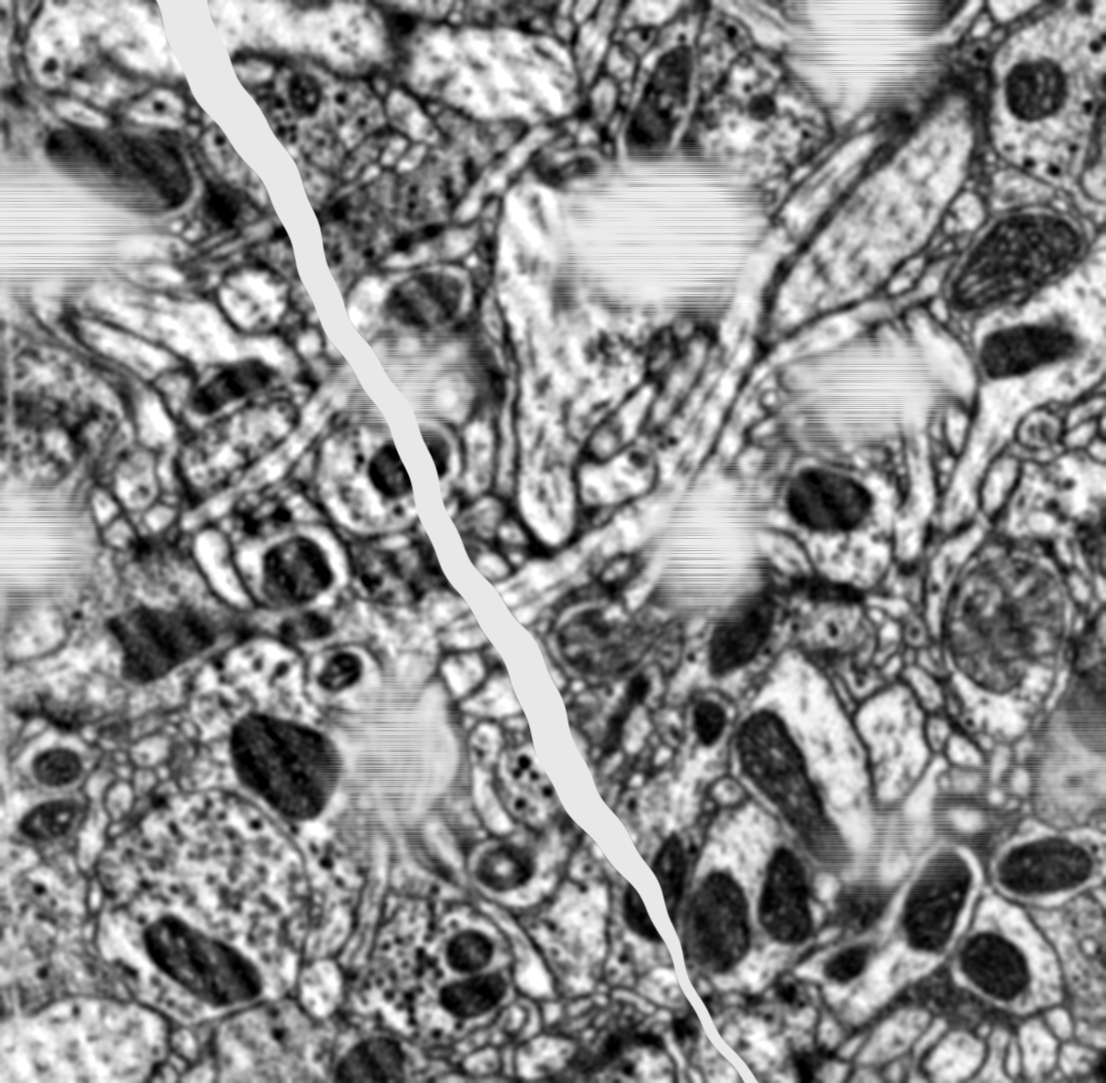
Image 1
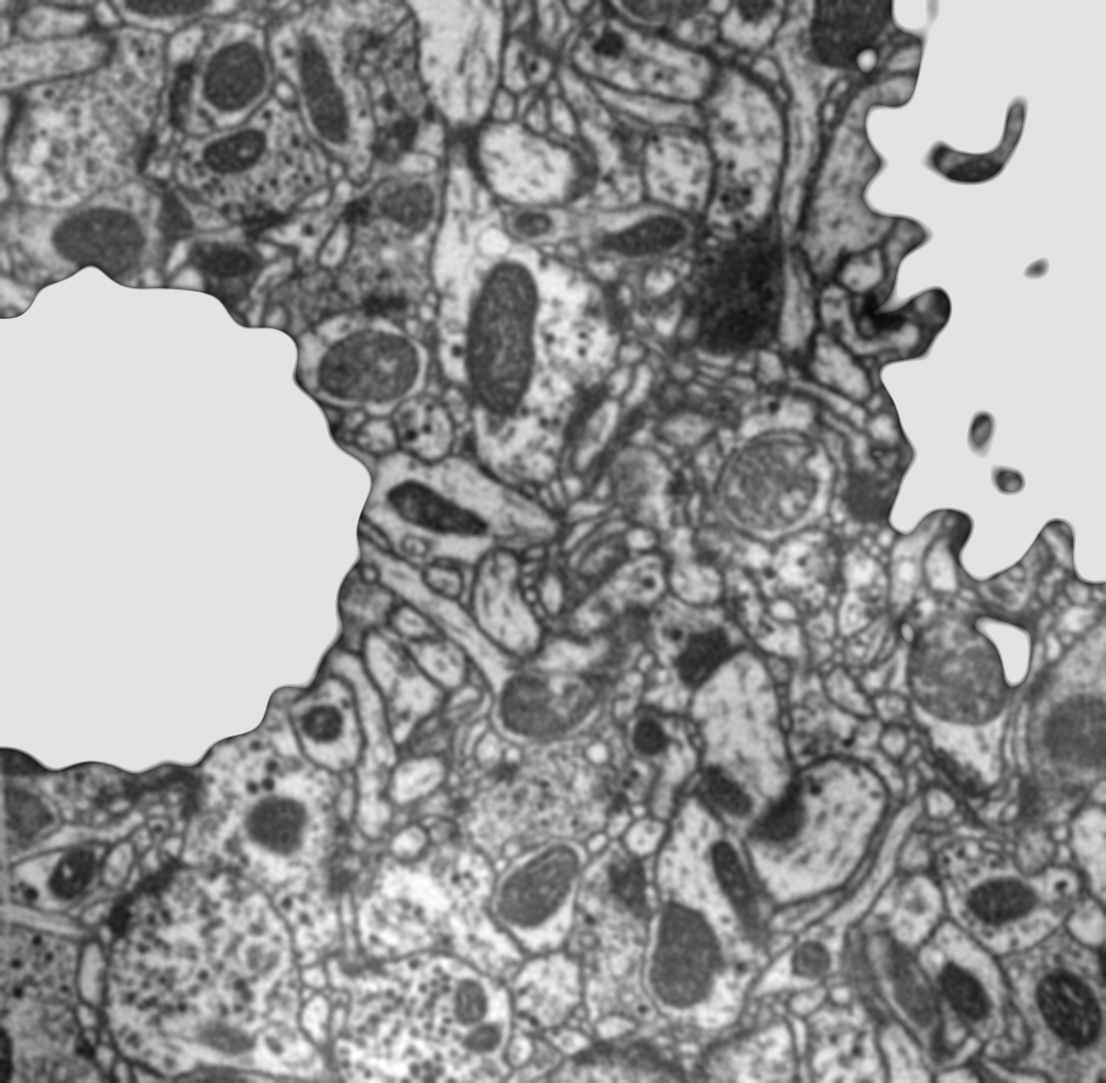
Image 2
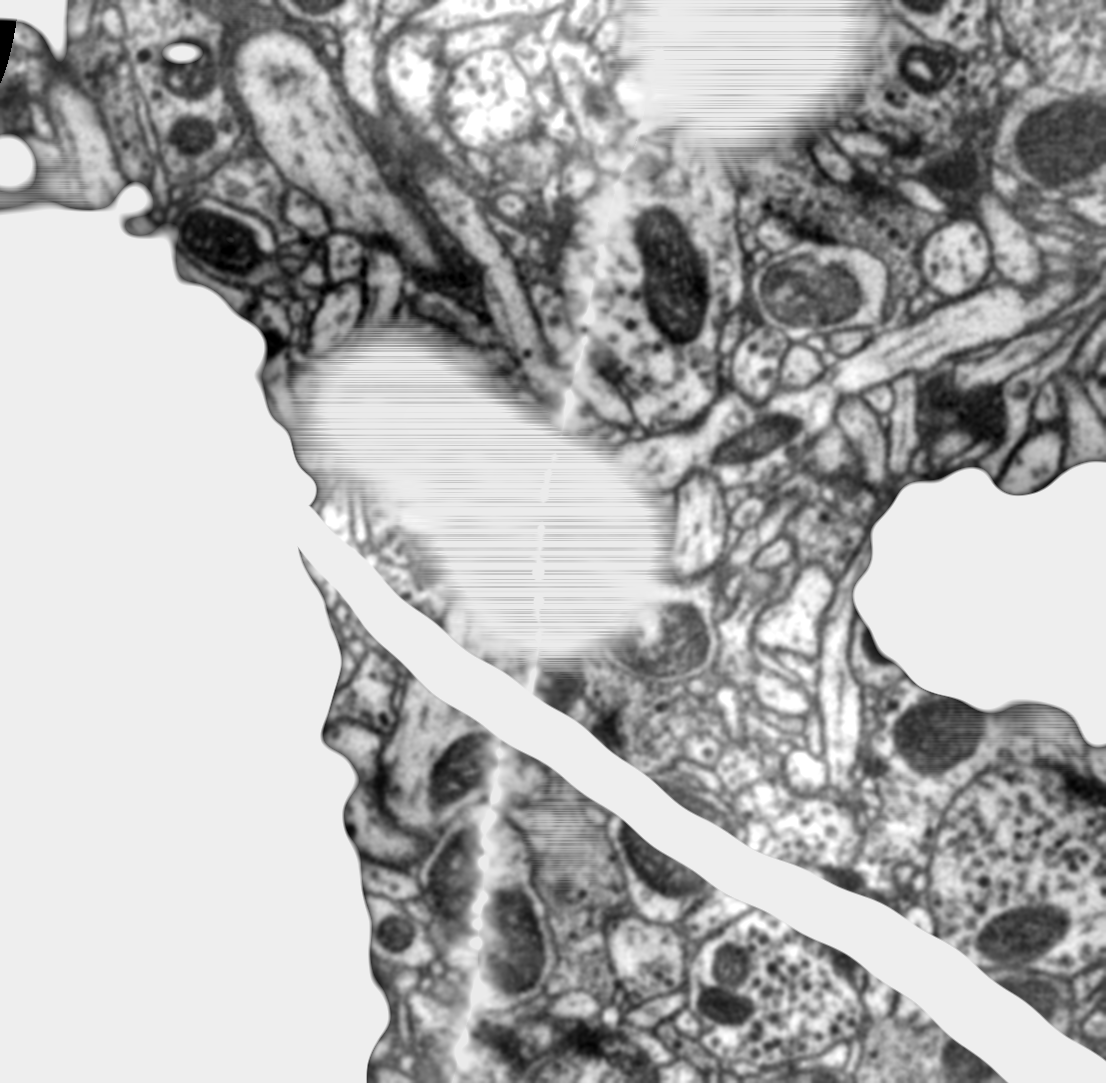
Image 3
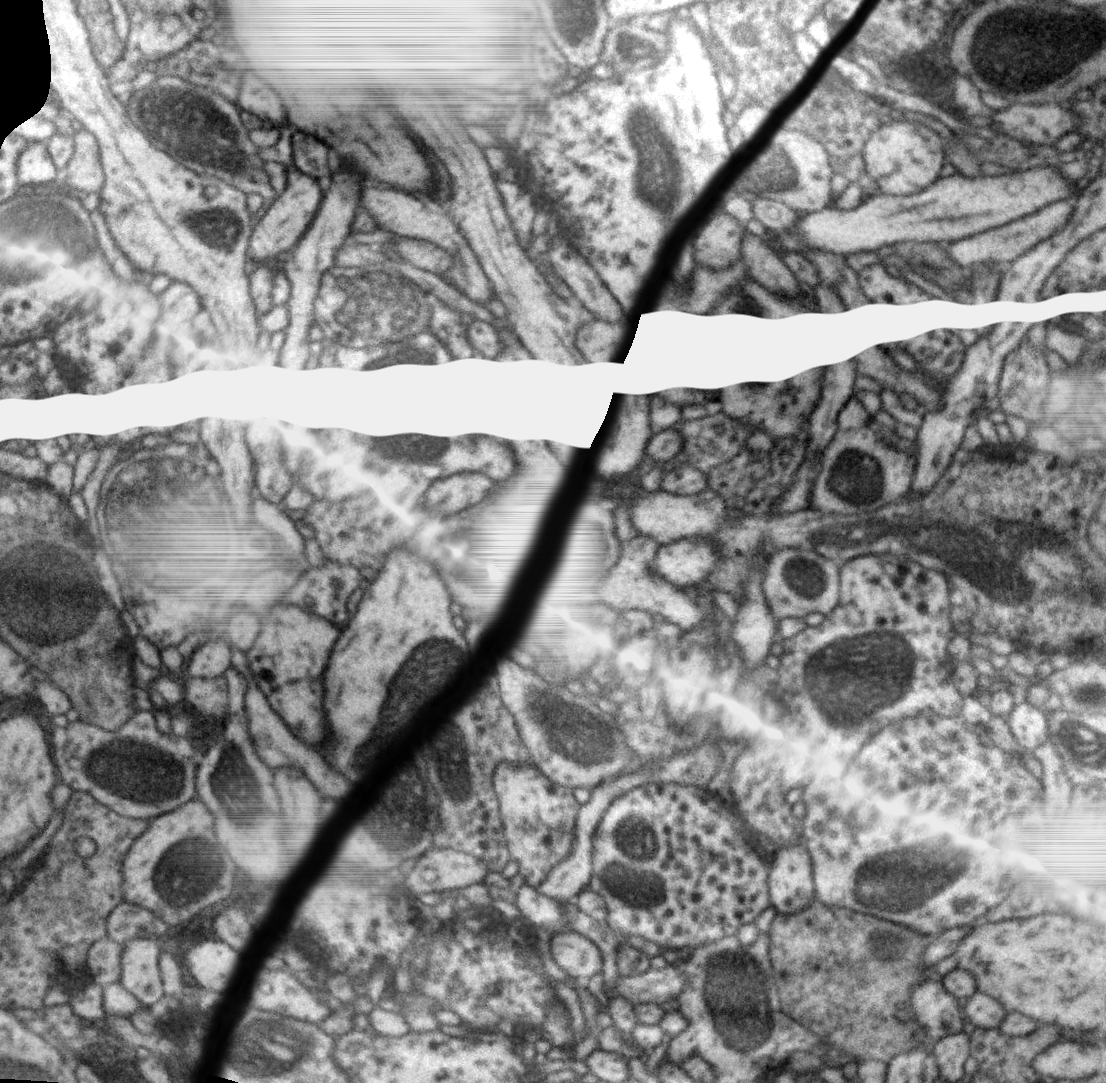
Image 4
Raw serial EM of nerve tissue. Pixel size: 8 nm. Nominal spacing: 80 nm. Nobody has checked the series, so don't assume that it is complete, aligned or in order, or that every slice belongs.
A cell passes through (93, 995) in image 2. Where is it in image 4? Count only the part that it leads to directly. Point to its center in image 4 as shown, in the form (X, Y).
(1056, 789)

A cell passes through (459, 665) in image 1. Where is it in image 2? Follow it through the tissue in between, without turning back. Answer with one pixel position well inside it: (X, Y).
(412, 697)

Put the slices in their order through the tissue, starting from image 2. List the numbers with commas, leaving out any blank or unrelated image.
2, 3, 4, 1

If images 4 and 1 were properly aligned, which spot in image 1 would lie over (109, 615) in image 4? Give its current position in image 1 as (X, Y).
(1058, 724)

